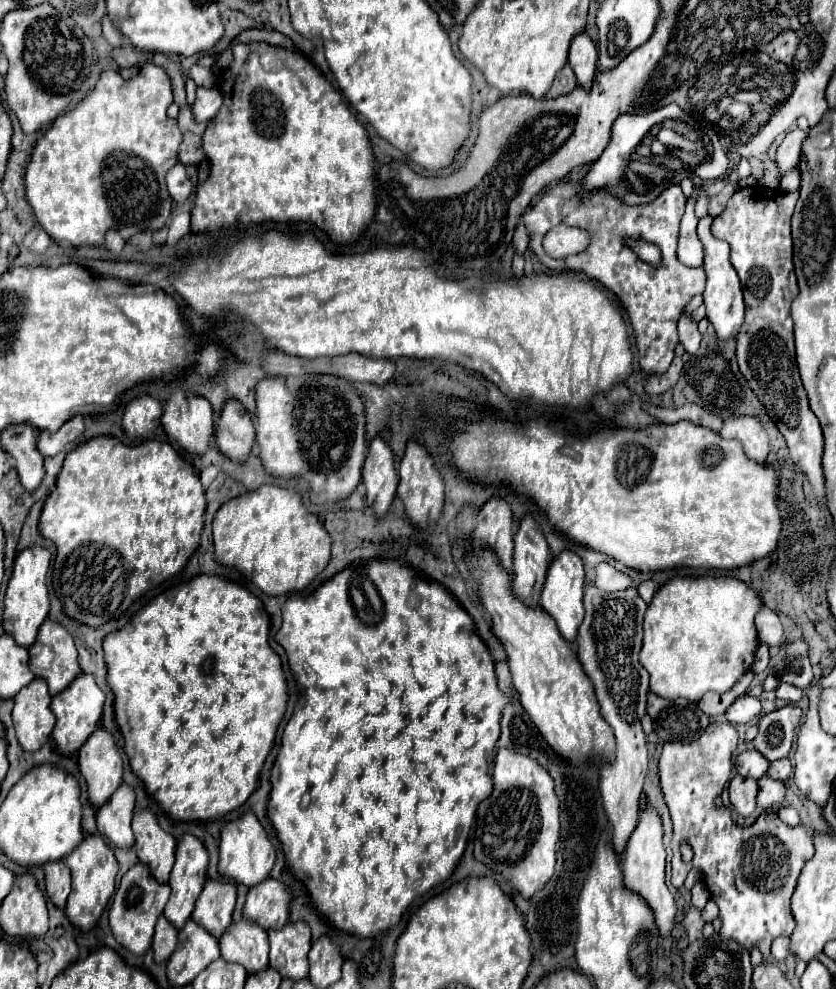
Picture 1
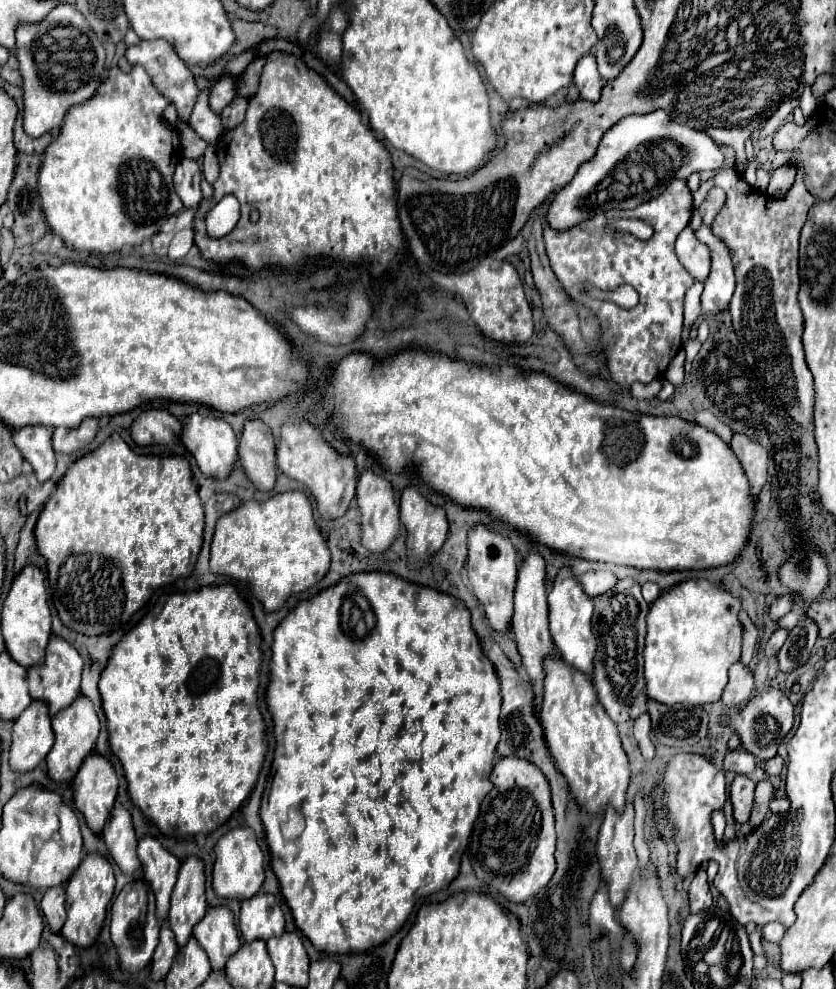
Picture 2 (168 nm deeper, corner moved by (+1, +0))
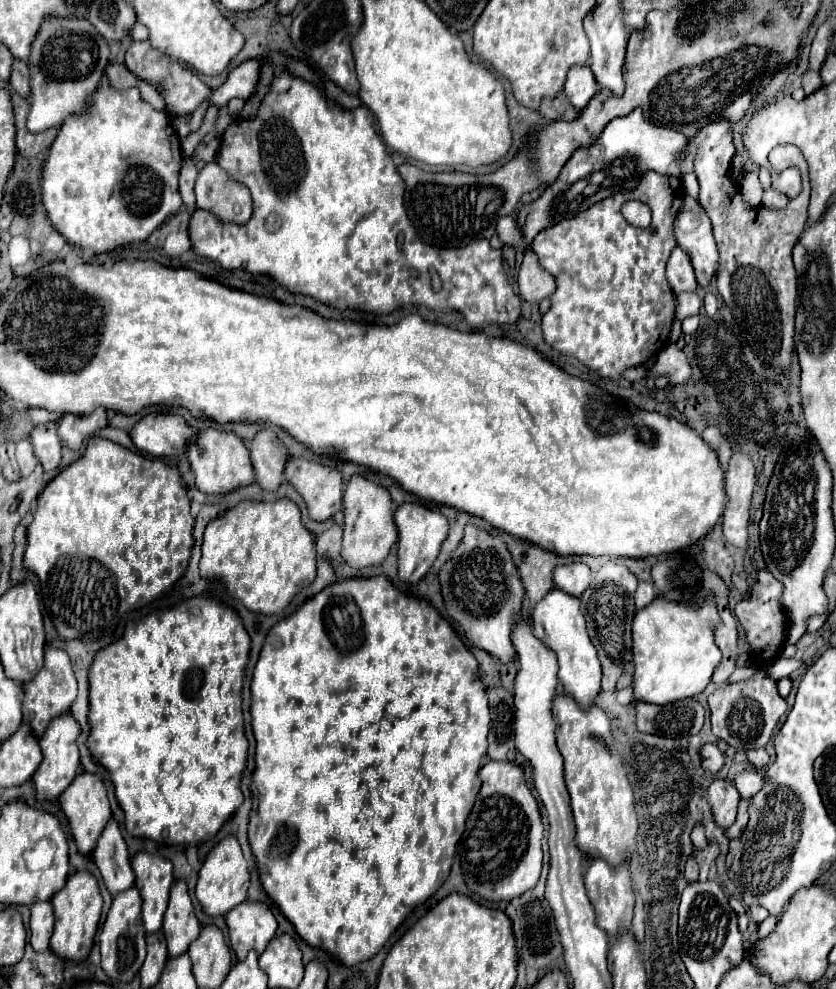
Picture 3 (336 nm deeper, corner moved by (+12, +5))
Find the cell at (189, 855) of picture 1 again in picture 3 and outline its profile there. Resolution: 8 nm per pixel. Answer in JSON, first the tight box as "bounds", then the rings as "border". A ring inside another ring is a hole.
{"bounds":[162,880,200,958],"border":[[[176,880],[170,888],[170,900],[164,914],[162,932],[168,942],[170,958],[186,952],[190,940],[194,940],[200,932],[200,922],[194,916],[194,906],[188,894],[186,880]]]}

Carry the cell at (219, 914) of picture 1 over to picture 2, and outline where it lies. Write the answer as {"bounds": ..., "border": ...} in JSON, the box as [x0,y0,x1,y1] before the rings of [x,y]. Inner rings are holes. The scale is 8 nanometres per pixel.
{"bounds":[195,907,241,971],"border":[[[211,907],[195,927],[199,947],[209,955],[213,971],[225,971],[225,961],[241,947],[233,913],[227,907]]]}

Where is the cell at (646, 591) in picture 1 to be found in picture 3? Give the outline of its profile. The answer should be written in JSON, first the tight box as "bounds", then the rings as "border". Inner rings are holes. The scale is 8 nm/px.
{"bounds":[636,580,656,608],"border":[[[640,580],[640,582],[638,582],[638,590],[636,590],[636,608],[648,606],[654,598],[656,598],[656,592],[654,592],[652,582]]]}

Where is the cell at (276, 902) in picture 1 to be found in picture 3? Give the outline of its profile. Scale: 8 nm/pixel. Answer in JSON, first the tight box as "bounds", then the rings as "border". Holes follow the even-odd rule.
{"bounds":[226,902,278,960],"border":[[[264,902],[238,904],[238,908],[226,914],[226,924],[230,930],[230,944],[238,960],[244,960],[248,950],[256,950],[260,954],[276,934],[278,926],[274,914]]]}

